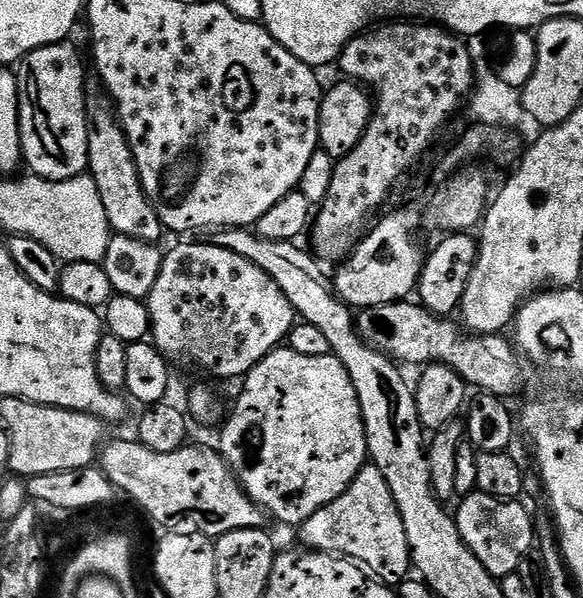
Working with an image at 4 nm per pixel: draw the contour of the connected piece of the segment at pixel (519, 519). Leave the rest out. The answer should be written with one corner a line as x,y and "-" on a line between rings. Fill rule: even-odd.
482,492
467,494
464,501
454,509
456,526
470,551
486,567
492,577
503,579
519,570
522,559
527,553
533,552
532,517
519,500
501,501
498,497
491,497

